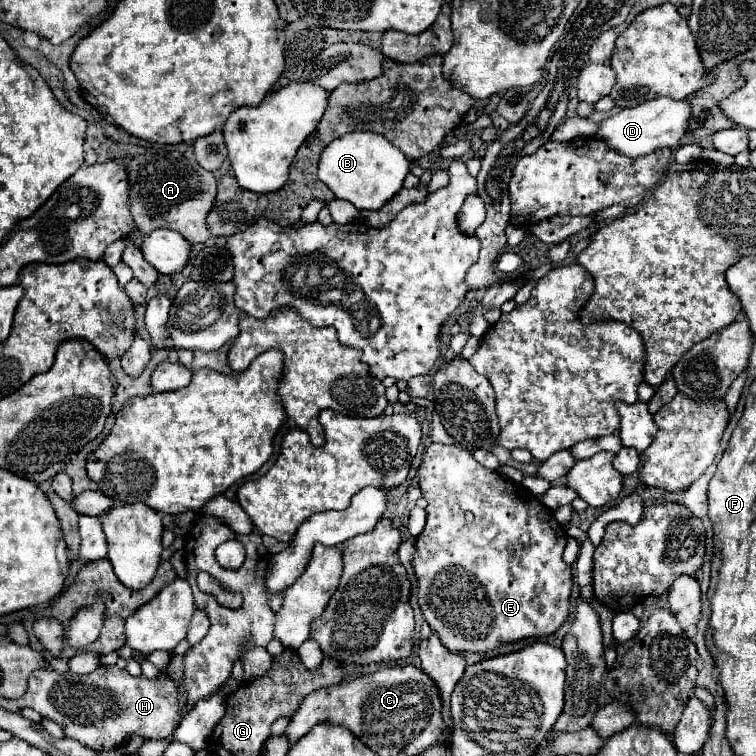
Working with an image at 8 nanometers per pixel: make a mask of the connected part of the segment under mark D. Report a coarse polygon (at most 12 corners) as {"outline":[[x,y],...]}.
{"outline":[[662,96],[602,120],[622,156],[676,148],[690,104]]}

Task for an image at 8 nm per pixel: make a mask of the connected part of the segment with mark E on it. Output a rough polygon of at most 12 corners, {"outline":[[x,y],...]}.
{"outline":[[430,444],[412,560],[452,652],[556,632],[552,510]]}

